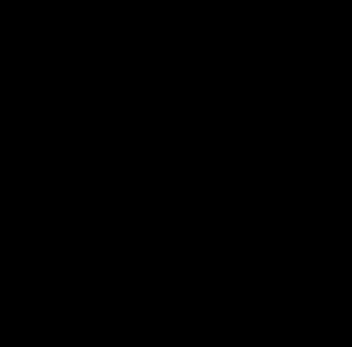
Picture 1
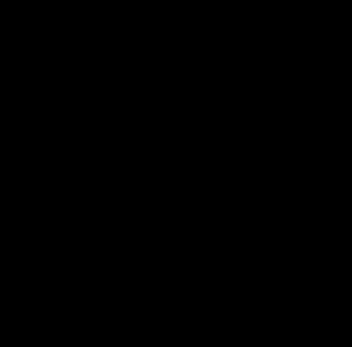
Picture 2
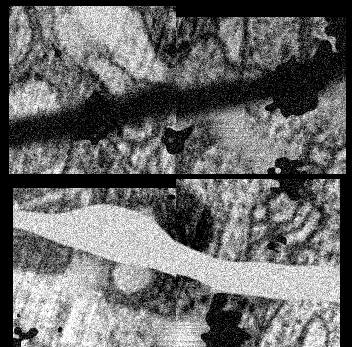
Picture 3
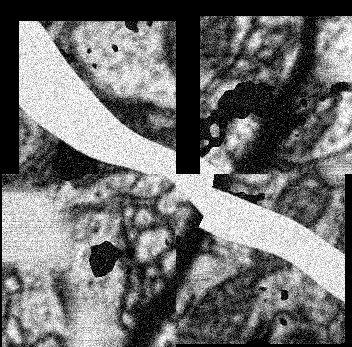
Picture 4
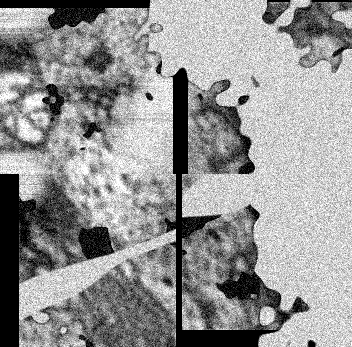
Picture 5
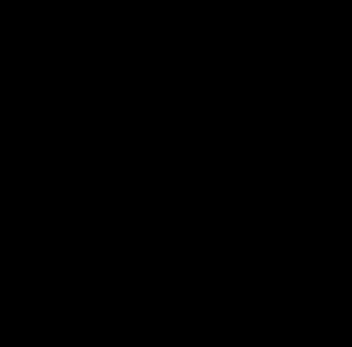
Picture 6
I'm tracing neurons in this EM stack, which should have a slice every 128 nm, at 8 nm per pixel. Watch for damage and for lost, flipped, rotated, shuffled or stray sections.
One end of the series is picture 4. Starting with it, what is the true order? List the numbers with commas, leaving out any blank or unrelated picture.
4, 5, 3

